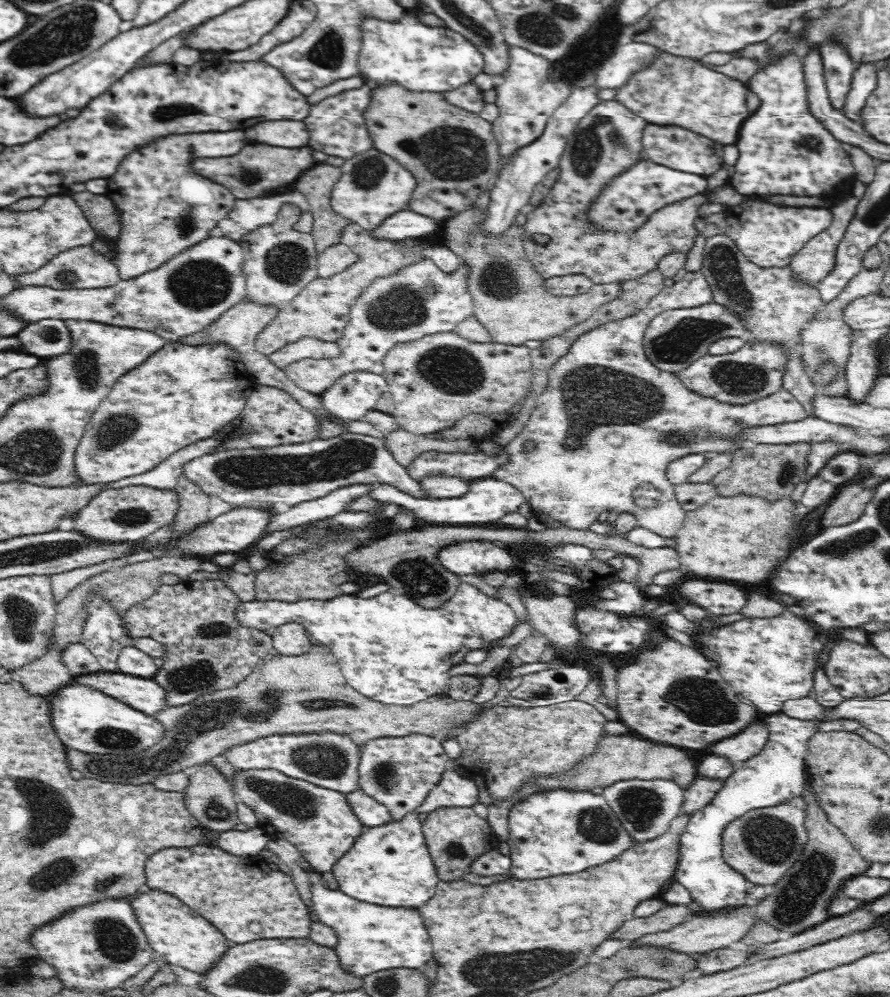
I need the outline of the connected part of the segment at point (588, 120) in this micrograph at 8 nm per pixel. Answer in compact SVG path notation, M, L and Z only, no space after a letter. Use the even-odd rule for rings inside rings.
M618 99L601 100L567 137L565 152L559 160L561 173L544 200L538 205L532 205L532 210L526 214L526 224L523 226L525 234L519 243L535 271L544 279L583 275L598 285L622 284L644 277L658 269L664 256L672 252L687 254L692 250L699 236L695 222L699 218L700 206L705 203L723 203L734 207L746 200L746 196L730 188L728 183L713 195L706 191L666 205L636 233L602 233L602 230L594 229L586 221L585 212L607 180L644 158L641 140L647 123L624 103L618 102ZM533 234L546 234L552 240L548 245L540 246L528 238Z

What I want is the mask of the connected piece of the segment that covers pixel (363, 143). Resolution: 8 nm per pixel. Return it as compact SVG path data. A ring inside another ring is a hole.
M365 82L360 88L347 90L318 101L310 108L310 114L304 118L310 133L310 147L325 152L329 156L340 156L350 160L352 156L368 152L374 148L370 131L366 126L366 110L370 108L371 90L373 86Z

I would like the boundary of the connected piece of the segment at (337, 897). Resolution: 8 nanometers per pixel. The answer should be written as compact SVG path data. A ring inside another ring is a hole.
M321 874L310 875L311 906L318 921L334 928L338 935L339 963L347 974L356 978L367 974L388 970L390 968L422 969L426 962L433 958L433 948L420 912L414 908L383 907L382 905L365 903L340 889L332 890L320 883Z

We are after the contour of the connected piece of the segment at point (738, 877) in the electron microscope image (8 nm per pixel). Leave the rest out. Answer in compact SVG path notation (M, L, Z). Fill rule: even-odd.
M782 712L774 715L763 715L762 720L767 723L770 729L766 747L757 756L746 760L746 762L736 763L734 772L723 781L722 788L714 795L710 804L696 809L688 822L686 831L681 834L679 845L679 862L675 872L675 880L682 883L686 890L690 891L692 900L700 902L702 908L706 910L718 910L718 908L728 908L728 906L742 906L752 903L748 890L752 884L742 873L736 871L732 865L728 865L722 855L722 836L728 824L744 816L754 808L773 807L786 804L789 800L802 797L804 794L807 776L807 756L808 742L816 732L820 731L820 726L825 720L798 720L784 715Z

